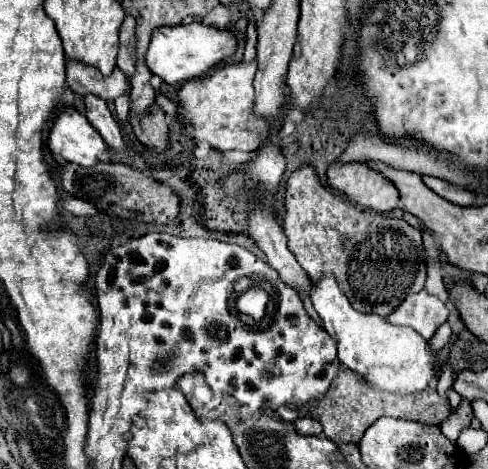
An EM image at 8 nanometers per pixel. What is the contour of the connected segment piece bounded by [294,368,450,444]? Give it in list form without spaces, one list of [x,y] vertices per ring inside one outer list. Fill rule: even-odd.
[[[342,368],[338,376],[332,380],[328,392],[320,400],[316,400],[314,404],[298,404],[294,410],[302,414],[306,414],[308,410],[310,416],[318,420],[326,430],[326,438],[330,438],[336,444],[358,444],[364,430],[382,416],[404,418],[422,424],[440,424],[444,418],[450,416],[450,402],[442,398],[434,388],[426,388],[414,396],[394,396],[390,392],[374,392],[374,388],[370,388],[364,380],[362,384],[358,380],[362,380],[362,376],[350,372],[348,368]]]

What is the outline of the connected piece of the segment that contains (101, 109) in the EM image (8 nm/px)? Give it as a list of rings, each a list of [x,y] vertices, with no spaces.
[[[88,94],[86,96],[86,118],[88,122],[100,132],[100,136],[104,138],[104,142],[116,150],[116,152],[126,152],[126,144],[122,140],[122,132],[118,122],[114,120],[114,116],[110,114],[106,102],[98,96]]]

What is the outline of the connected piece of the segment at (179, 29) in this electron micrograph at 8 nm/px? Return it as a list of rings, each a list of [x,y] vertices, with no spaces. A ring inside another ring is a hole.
[[[192,22],[188,26],[180,24],[174,28],[160,28],[150,42],[146,52],[146,64],[152,74],[160,76],[166,84],[182,84],[192,78],[200,78],[214,64],[230,58],[236,50],[236,36],[230,30],[218,30],[202,22]]]

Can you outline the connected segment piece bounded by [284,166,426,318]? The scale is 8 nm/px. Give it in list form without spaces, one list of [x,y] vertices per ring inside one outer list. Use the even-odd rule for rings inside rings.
[[[302,166],[288,178],[286,186],[286,216],[284,216],[284,234],[288,238],[288,248],[296,256],[298,264],[306,270],[310,280],[316,284],[324,272],[332,272],[338,286],[350,300],[350,304],[364,314],[378,314],[380,318],[388,318],[408,294],[420,292],[426,280],[426,254],[422,246],[420,230],[412,228],[408,222],[400,218],[378,216],[372,210],[358,208],[346,198],[332,194],[324,188],[312,166]]]

